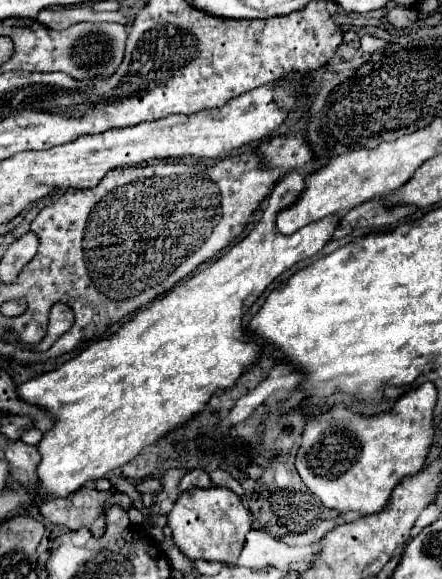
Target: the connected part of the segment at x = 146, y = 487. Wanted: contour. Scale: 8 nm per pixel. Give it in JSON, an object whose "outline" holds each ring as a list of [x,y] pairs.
{"outline":[[[145,478],[143,482],[137,484],[137,490],[139,490],[139,494],[157,494],[157,492],[163,490],[163,486],[155,478]]]}

